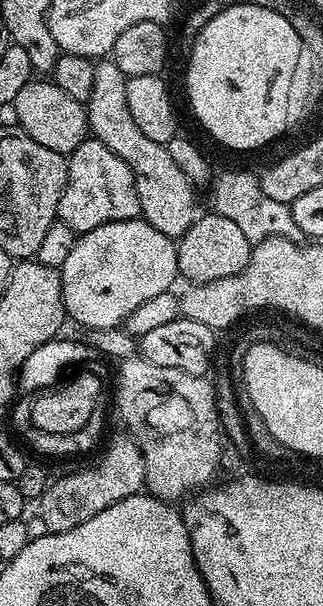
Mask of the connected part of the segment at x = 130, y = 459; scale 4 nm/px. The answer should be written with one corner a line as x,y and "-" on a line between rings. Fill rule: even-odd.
126,432
116,435
110,443
108,442
101,447
95,466
90,466
87,470
78,470
75,474
66,474
55,482
53,479
47,485
40,498
42,522
46,525
43,527
47,531
59,534
71,530
84,524
84,520
92,520
92,516
104,512
104,508
112,508
112,504
128,496
143,493
146,485
145,460
137,443

